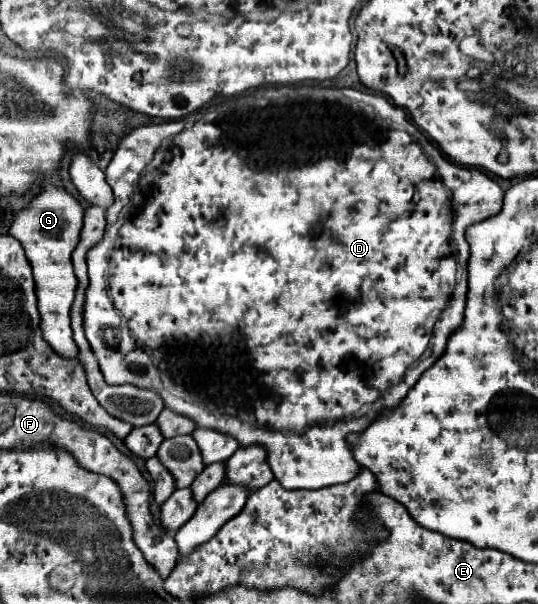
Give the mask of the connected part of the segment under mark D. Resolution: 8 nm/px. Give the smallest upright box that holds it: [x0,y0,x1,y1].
[83,86,503,490]

